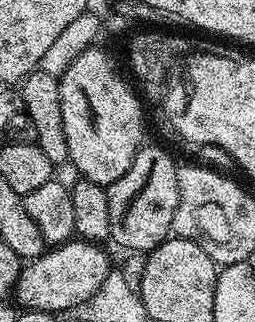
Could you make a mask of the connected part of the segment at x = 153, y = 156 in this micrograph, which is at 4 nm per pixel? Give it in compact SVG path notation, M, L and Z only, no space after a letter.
M140 147L139 153L133 158L129 170L117 178L107 188L109 198L109 226L111 227L111 240L119 243L121 247L128 248L131 254L149 254L154 248L163 243L172 235L173 214L177 214L177 202L179 201L179 187L177 186L177 174L180 165L163 148Z

